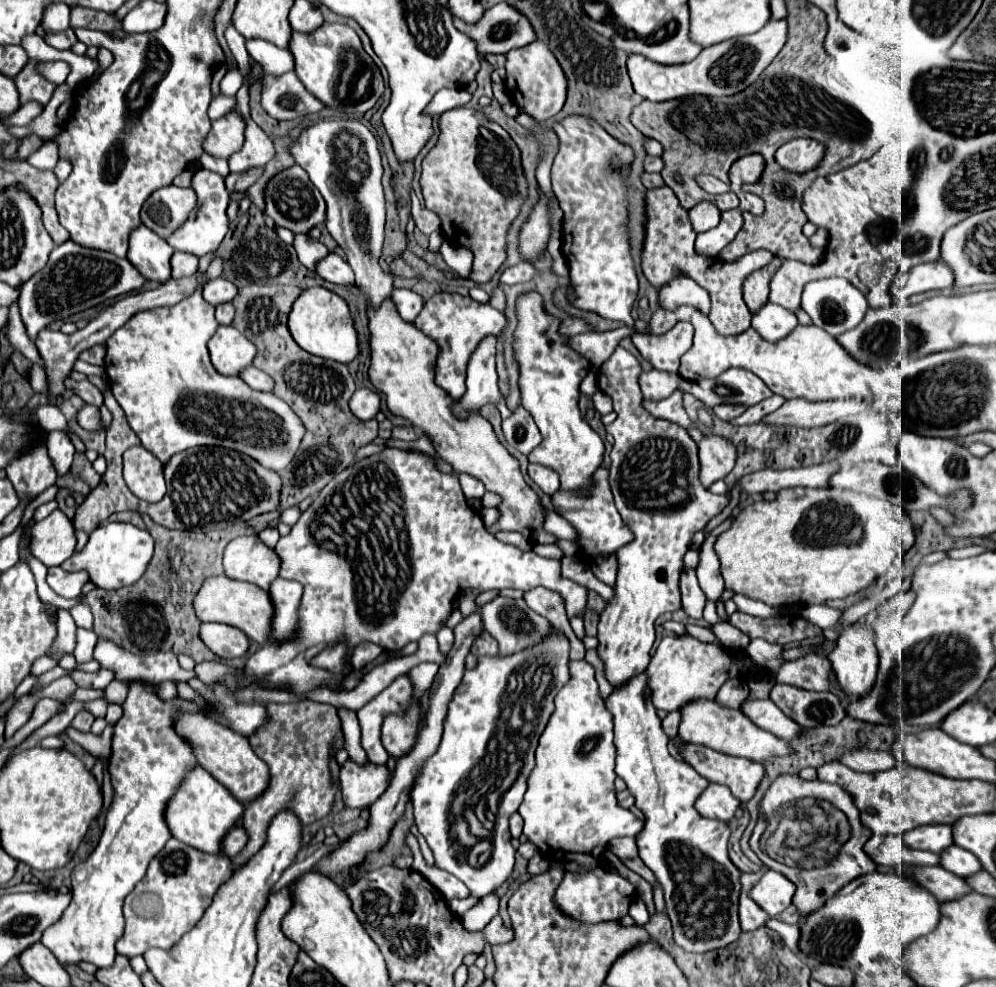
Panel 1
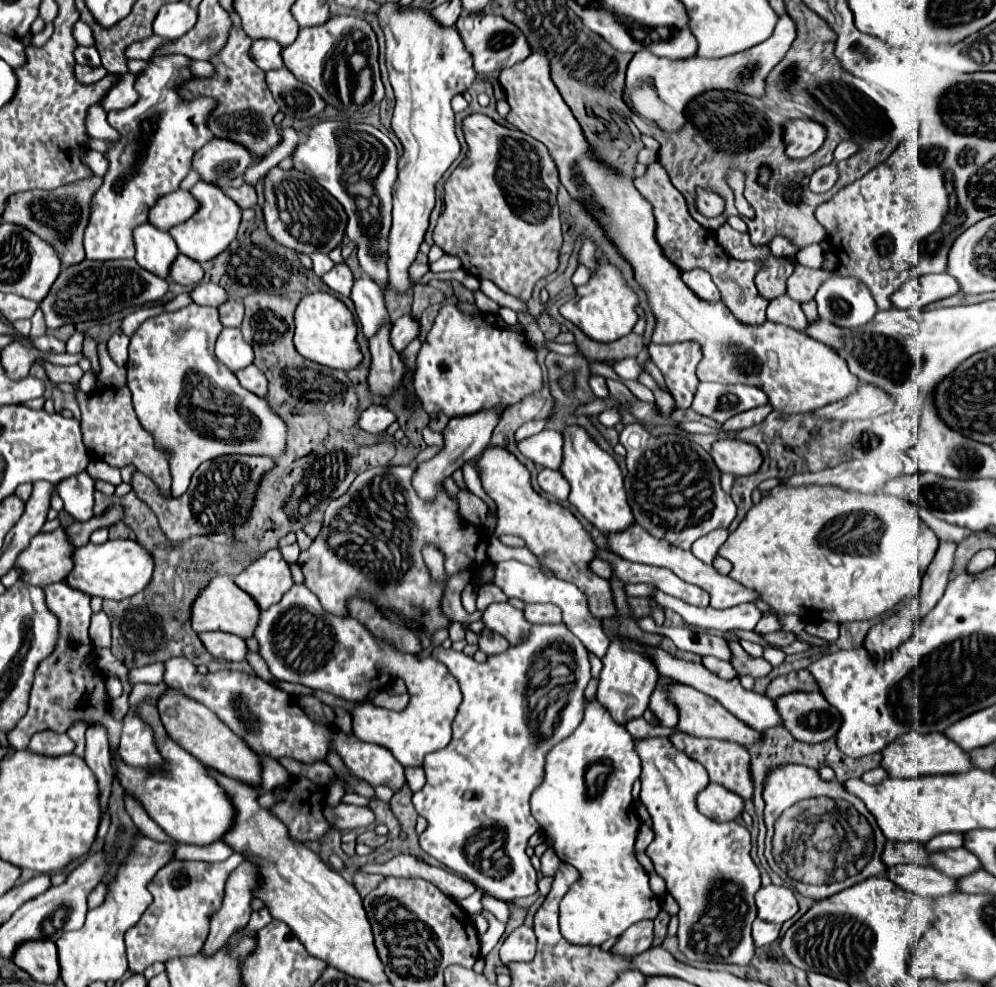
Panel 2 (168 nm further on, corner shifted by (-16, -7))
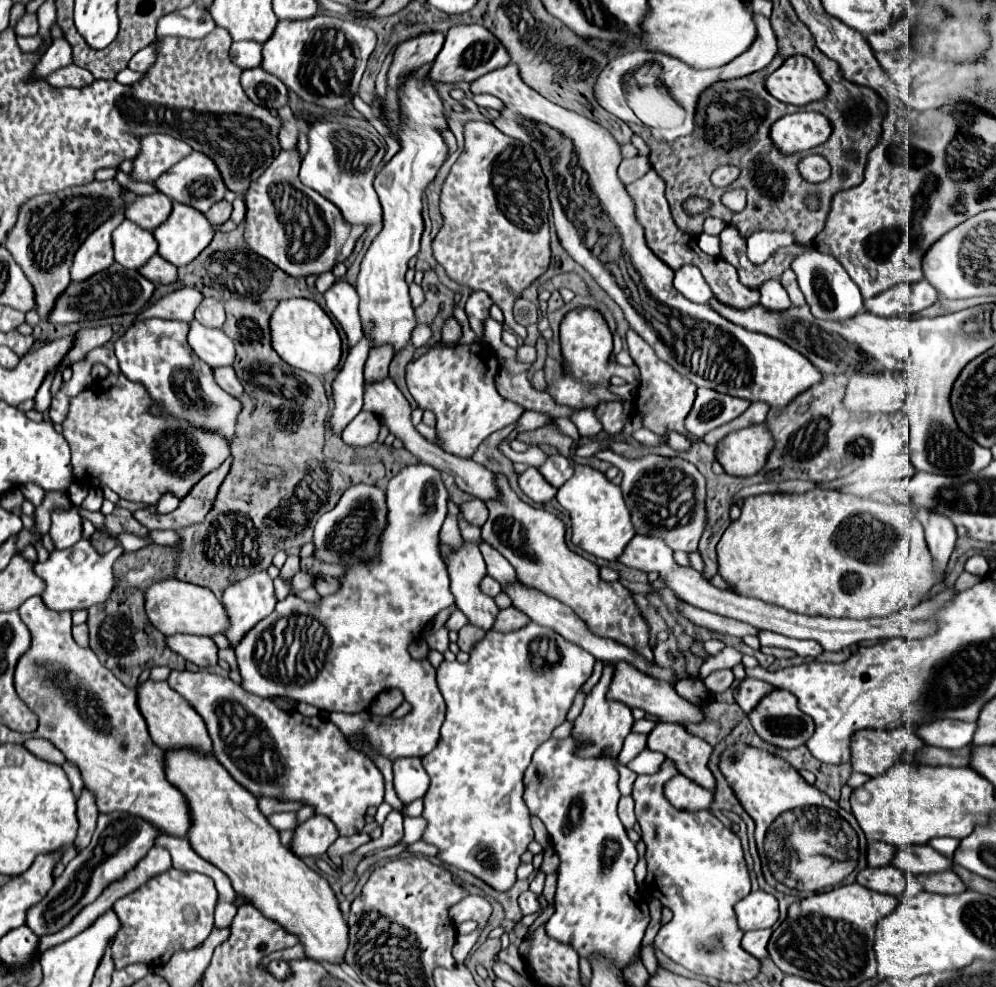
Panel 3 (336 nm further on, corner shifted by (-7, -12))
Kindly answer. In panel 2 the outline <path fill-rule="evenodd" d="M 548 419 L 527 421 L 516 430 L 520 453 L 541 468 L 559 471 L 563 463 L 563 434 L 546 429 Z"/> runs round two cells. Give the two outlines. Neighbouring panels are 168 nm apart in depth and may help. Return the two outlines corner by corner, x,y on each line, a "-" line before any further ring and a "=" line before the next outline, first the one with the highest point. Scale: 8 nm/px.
548,419
527,421
527,423
516,430
516,433
514,434
515,442
520,443
520,441
523,441
525,438
540,433
540,431
543,431
546,428
547,422
=
544,429
517,443
520,453
541,468
559,471
563,463
563,434

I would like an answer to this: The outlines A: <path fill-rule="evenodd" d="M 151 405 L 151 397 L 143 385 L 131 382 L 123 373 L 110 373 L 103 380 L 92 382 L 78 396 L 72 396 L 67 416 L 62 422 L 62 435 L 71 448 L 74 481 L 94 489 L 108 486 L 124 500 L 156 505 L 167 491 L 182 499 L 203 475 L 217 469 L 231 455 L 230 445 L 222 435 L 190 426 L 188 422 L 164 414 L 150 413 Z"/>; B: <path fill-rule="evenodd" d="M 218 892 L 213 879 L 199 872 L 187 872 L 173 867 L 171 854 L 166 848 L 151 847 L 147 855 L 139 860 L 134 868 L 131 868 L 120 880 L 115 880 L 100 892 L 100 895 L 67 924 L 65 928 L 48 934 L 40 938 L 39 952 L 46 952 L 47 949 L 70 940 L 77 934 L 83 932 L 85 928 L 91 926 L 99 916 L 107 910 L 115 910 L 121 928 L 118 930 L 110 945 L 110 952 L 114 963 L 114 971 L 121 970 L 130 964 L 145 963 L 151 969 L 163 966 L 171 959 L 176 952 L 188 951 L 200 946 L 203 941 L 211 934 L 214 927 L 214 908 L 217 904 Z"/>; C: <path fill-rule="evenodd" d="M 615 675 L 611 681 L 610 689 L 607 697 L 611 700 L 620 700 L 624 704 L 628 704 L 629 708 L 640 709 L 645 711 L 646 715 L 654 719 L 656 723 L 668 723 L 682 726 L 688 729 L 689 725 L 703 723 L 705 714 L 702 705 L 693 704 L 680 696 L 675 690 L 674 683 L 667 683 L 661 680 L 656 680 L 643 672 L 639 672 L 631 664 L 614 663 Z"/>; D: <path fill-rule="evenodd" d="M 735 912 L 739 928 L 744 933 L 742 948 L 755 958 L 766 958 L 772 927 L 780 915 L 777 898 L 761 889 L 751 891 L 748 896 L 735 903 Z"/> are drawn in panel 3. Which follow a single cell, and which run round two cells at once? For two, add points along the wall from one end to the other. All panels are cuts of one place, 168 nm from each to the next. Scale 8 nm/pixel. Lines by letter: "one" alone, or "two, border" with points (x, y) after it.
A: one
B: two, border (172, 867), (151, 877), (141, 886), (124, 895), (113, 905), (112, 909)
C: one
D: two, border (771, 928), (766, 927), (743, 932)

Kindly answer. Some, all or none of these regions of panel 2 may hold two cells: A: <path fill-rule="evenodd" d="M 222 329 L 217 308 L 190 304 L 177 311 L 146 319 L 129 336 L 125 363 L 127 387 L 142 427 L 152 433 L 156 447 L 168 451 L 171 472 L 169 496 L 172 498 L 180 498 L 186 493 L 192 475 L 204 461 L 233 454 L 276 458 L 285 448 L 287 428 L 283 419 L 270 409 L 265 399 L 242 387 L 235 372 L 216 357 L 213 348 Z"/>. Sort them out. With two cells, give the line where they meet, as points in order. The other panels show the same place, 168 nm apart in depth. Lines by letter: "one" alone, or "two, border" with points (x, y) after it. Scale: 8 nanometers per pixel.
A: one

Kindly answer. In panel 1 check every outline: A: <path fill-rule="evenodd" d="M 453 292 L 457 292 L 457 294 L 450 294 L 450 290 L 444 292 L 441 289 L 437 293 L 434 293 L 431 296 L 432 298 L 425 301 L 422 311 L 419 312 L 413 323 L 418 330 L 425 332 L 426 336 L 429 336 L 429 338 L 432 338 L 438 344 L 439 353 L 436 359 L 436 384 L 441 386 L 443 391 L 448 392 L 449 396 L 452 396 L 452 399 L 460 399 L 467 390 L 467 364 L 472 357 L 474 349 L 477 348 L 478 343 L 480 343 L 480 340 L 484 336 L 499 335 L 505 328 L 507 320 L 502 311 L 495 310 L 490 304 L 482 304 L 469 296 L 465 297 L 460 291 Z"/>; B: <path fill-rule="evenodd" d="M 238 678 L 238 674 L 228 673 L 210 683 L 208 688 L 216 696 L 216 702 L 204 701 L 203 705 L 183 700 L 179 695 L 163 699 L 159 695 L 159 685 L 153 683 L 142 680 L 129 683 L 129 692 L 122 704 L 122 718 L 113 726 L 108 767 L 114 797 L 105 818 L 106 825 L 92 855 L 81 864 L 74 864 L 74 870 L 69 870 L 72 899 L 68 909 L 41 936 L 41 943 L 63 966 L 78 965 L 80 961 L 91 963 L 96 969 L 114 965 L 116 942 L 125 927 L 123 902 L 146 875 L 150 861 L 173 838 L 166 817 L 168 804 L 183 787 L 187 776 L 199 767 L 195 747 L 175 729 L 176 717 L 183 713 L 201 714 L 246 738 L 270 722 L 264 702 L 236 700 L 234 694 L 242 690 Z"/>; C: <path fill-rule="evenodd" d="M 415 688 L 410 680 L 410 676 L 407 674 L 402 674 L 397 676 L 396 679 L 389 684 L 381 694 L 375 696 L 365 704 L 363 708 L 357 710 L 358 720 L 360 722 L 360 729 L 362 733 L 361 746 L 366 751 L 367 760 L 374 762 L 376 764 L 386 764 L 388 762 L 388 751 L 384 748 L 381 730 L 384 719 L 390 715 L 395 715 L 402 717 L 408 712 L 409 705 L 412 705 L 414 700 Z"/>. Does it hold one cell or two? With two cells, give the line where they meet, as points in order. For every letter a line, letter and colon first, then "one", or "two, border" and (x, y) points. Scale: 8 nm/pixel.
A: one
B: one
C: one

